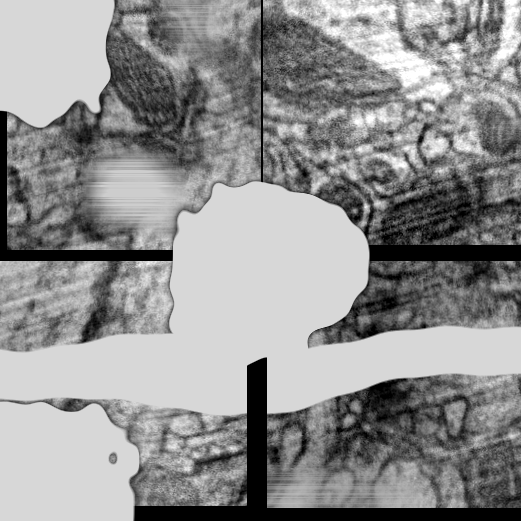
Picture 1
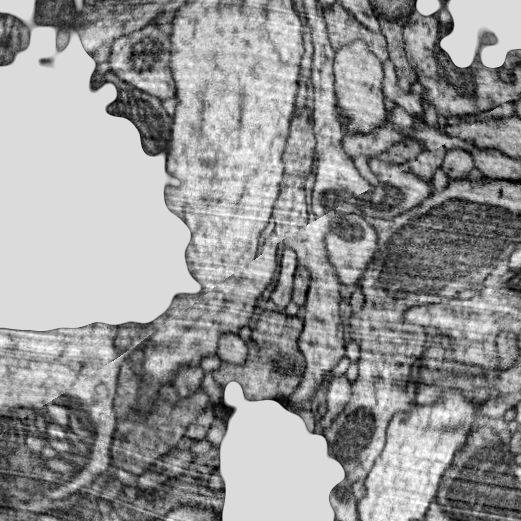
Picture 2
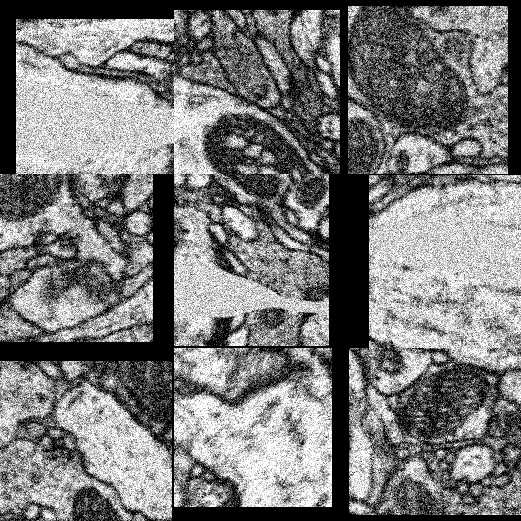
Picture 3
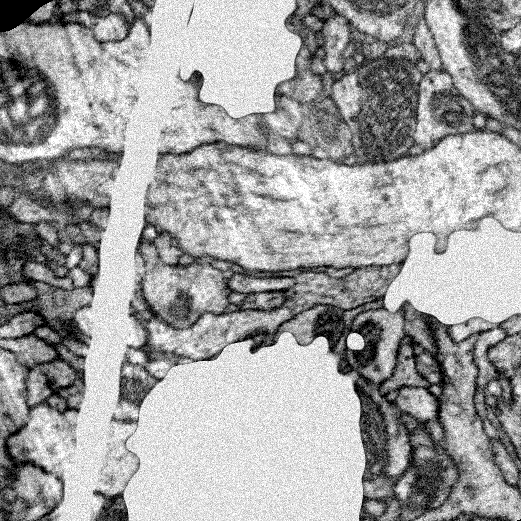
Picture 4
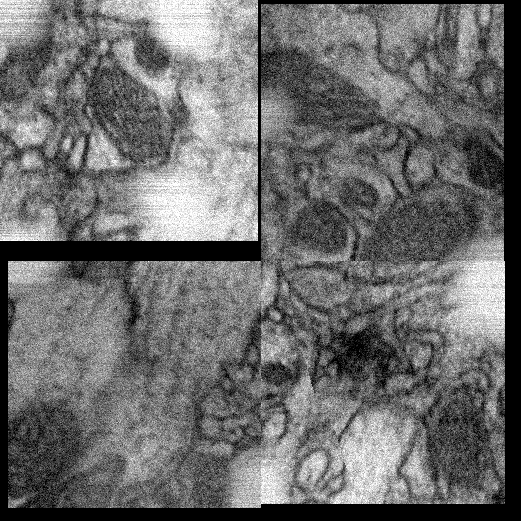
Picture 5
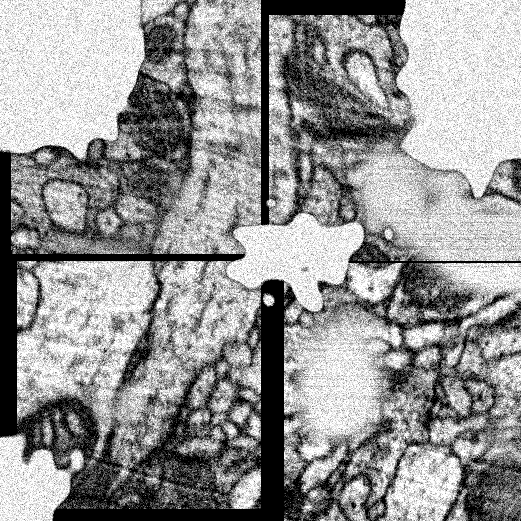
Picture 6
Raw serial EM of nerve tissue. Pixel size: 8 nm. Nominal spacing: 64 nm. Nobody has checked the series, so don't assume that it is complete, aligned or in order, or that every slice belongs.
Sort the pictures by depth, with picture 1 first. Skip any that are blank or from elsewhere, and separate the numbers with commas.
1, 5, 6, 4, 2, 3

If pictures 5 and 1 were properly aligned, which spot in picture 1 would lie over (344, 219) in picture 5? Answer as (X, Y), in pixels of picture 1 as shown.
(360, 194)

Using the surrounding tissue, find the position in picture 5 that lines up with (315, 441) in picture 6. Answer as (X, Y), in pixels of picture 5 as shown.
(276, 422)

